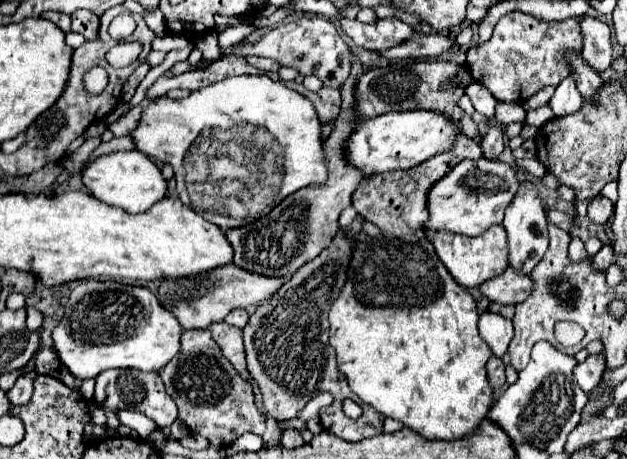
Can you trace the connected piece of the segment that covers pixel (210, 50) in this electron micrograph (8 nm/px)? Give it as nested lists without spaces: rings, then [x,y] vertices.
[[[209,32],[209,36],[203,36],[197,40],[195,44],[201,52],[203,52],[203,62],[209,62],[209,60],[217,60],[217,56],[221,56],[221,48],[217,44],[217,32]]]

